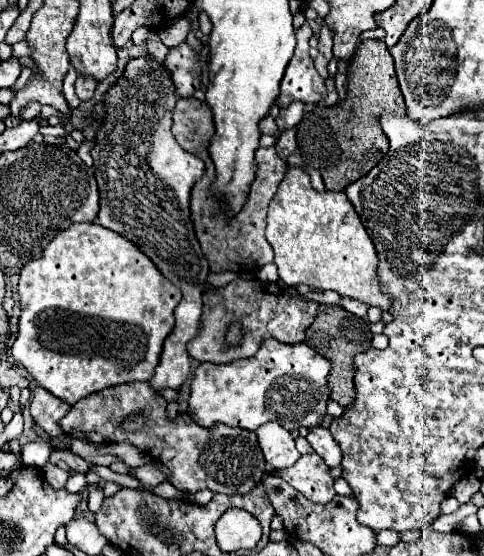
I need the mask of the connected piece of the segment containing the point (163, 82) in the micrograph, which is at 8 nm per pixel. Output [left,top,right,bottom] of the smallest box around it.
[92,57,208,391]

